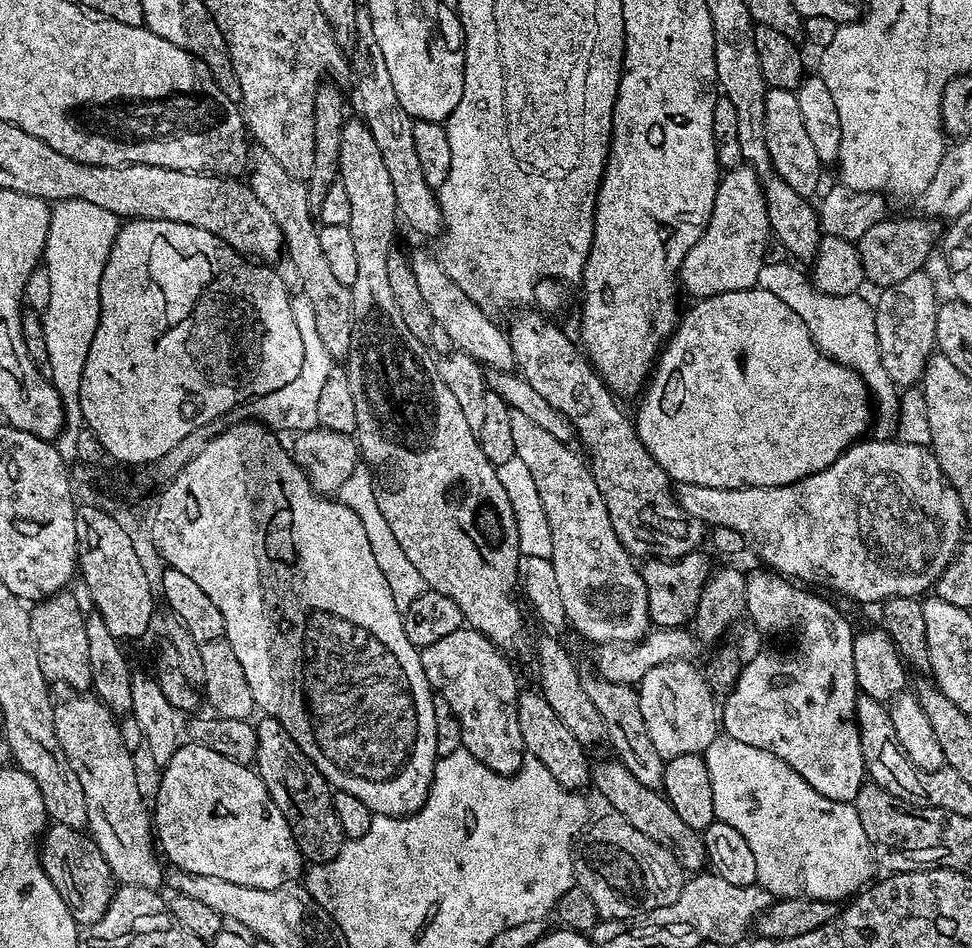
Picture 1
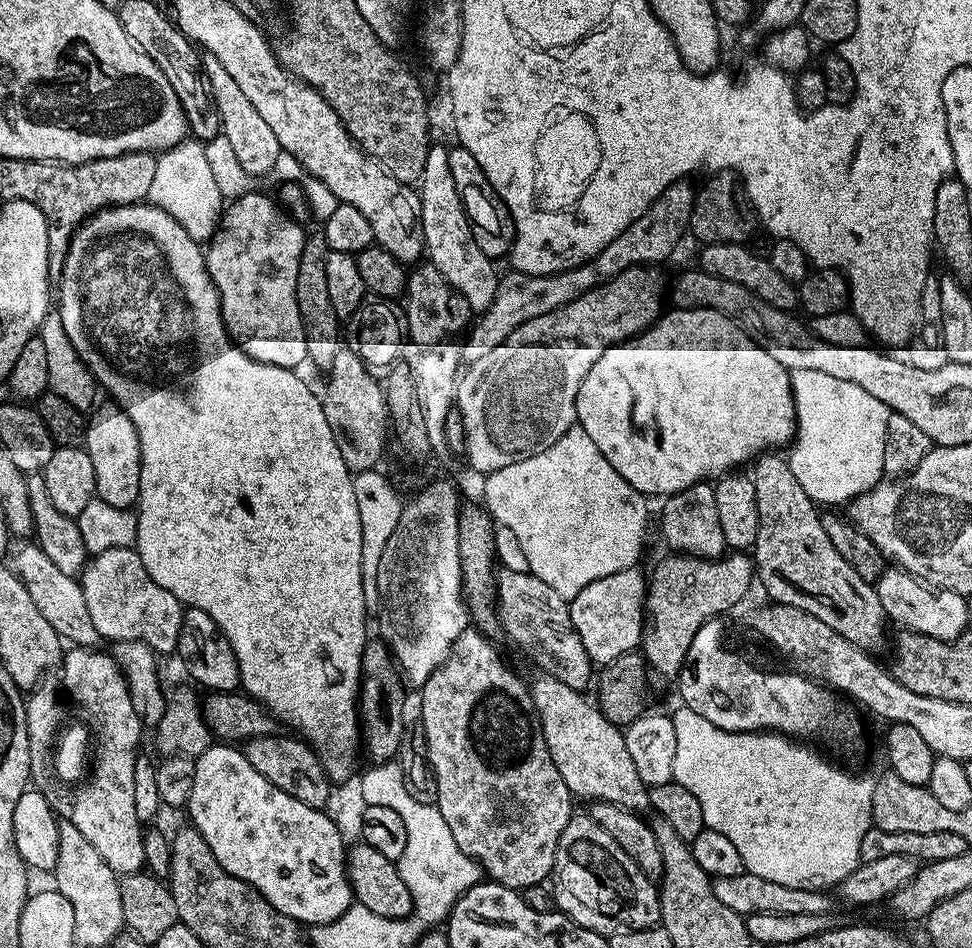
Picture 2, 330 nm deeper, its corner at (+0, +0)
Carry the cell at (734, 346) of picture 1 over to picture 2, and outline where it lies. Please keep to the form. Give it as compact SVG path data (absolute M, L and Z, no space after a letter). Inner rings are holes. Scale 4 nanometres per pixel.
M682 308L679 310L665 311L647 330L639 336L615 344L606 349L602 358L590 366L586 378L582 378L582 386L578 390L576 399L576 419L578 427L590 434L590 442L602 450L602 454L634 486L634 490L644 493L645 497L660 496L667 498L676 492L686 490L690 486L701 482L712 482L721 476L729 475L739 464L747 465L755 461L756 457L780 450L780 447L791 445L796 435L796 403L792 397L792 378L782 362L777 362L766 354L766 350L759 348L756 343L745 334L733 320L718 314L709 308Z

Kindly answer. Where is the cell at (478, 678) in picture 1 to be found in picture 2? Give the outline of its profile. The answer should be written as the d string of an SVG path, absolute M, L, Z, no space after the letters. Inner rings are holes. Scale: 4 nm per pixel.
M469 626L465 628L462 634L458 634L458 638L454 642L450 654L442 662L442 666L438 666L438 670L434 670L434 674L424 683L424 687L419 689L420 714L418 714L418 720L425 726L427 762L436 777L437 800L435 805L440 809L442 818L446 818L446 826L450 826L454 840L458 842L458 846L471 860L480 865L483 875L489 881L507 888L523 890L535 884L543 884L553 875L556 867L556 847L560 841L560 835L562 830L566 830L566 826L571 822L574 815L574 809L572 809L574 797L566 786L566 782L562 782L562 774L558 774L558 766L554 766L554 758L550 758L550 750L546 746L546 738L542 734L542 726L532 701L529 685L523 684L504 665L499 650L488 640L491 639L475 626Z

